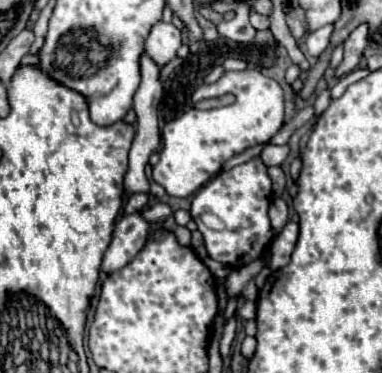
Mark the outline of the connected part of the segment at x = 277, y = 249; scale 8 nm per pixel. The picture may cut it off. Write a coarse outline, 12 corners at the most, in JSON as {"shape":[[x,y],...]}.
{"shape":[[288,222],[272,240],[270,270],[290,262],[298,224]]}

